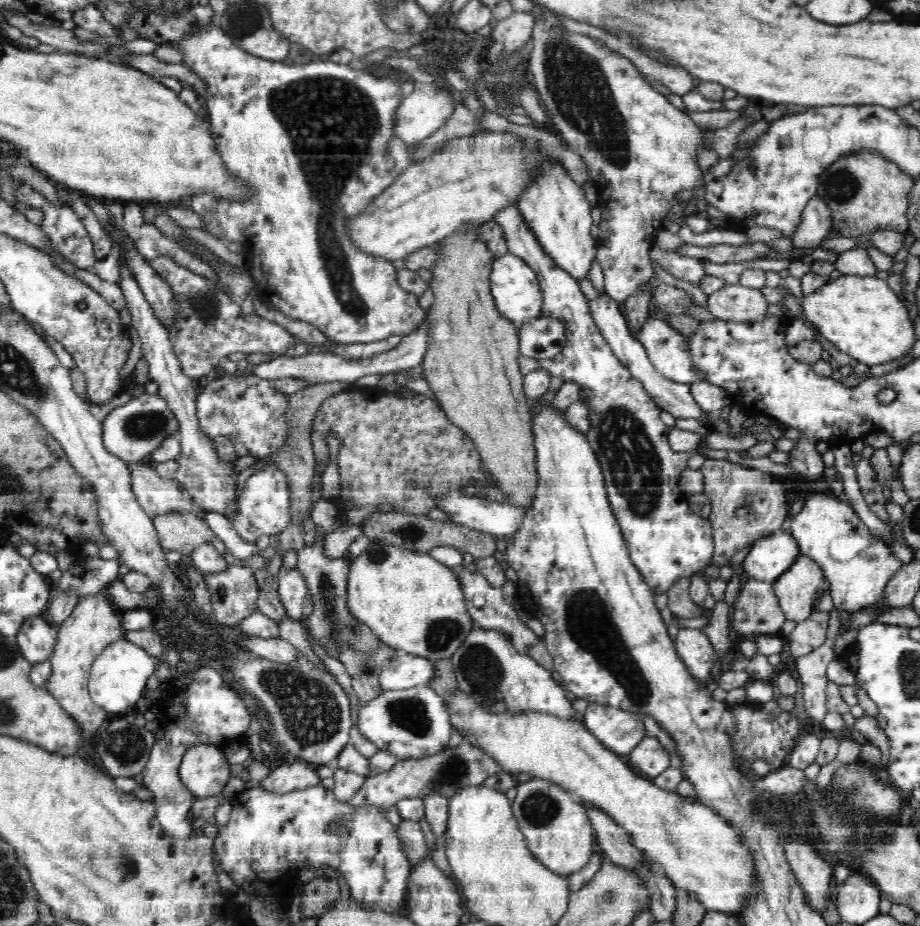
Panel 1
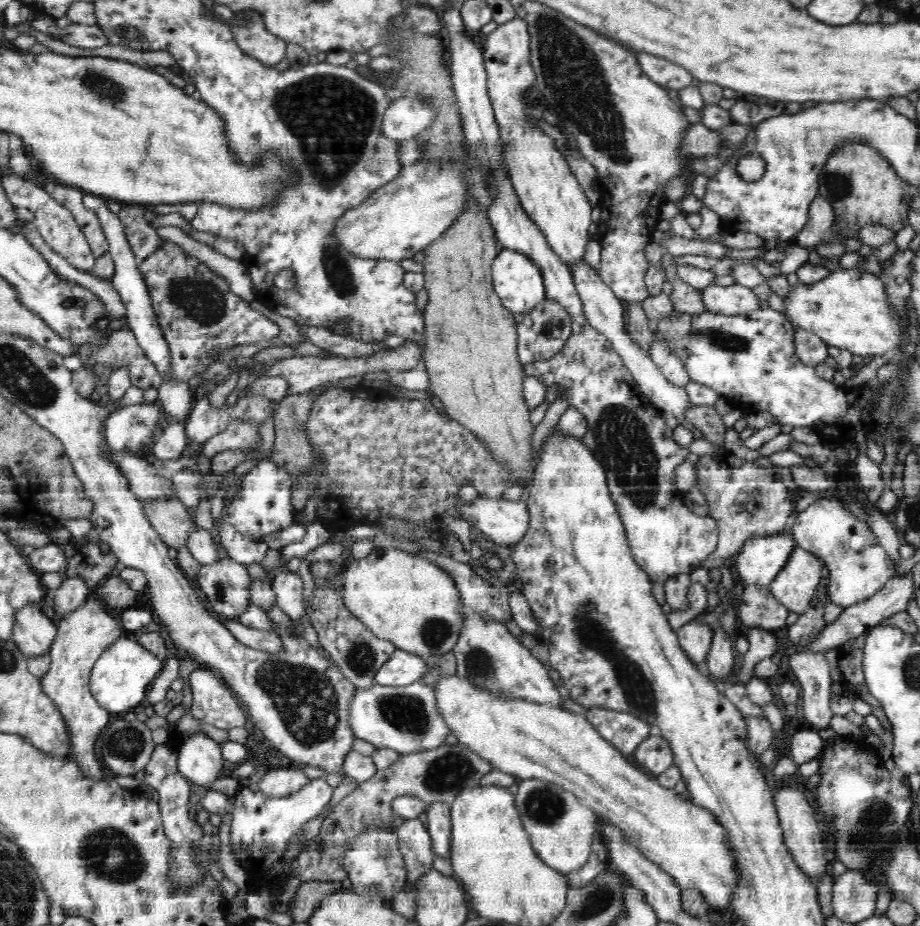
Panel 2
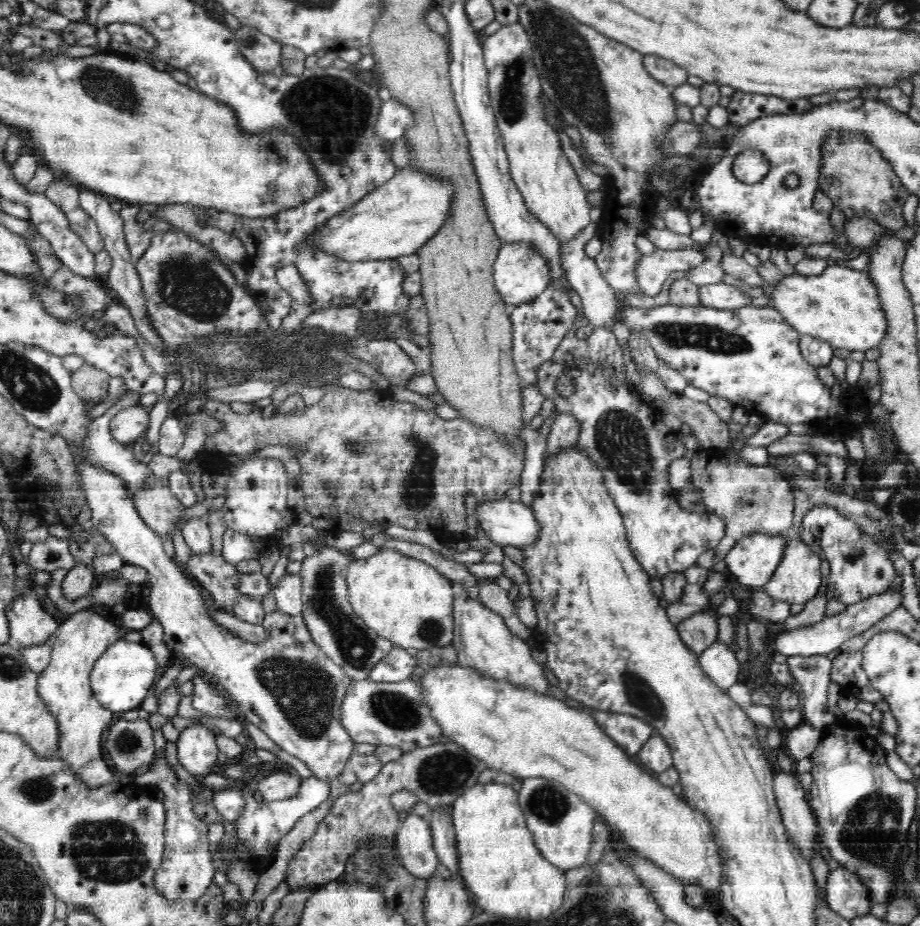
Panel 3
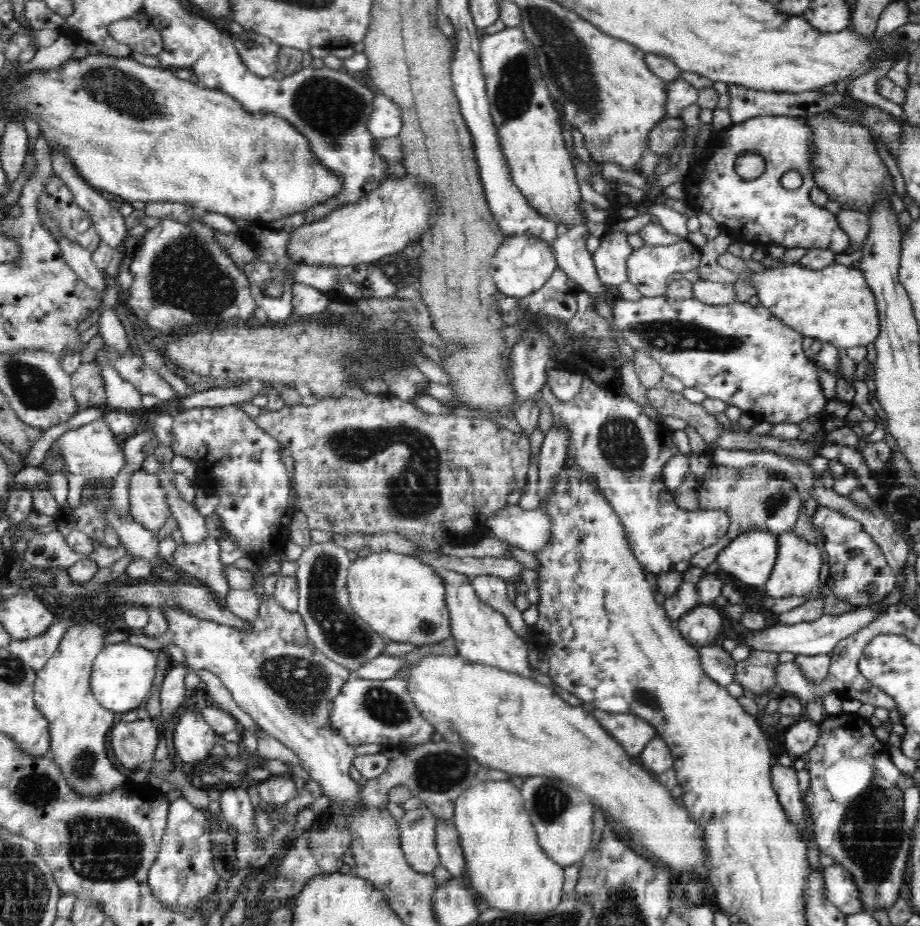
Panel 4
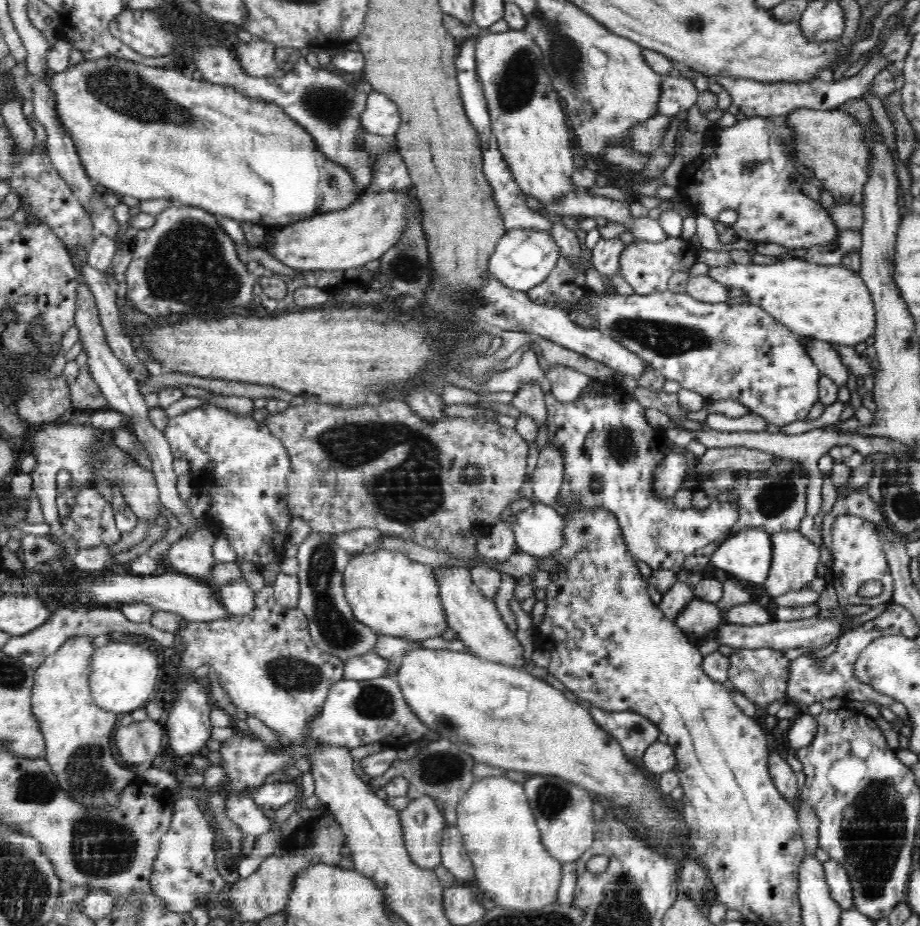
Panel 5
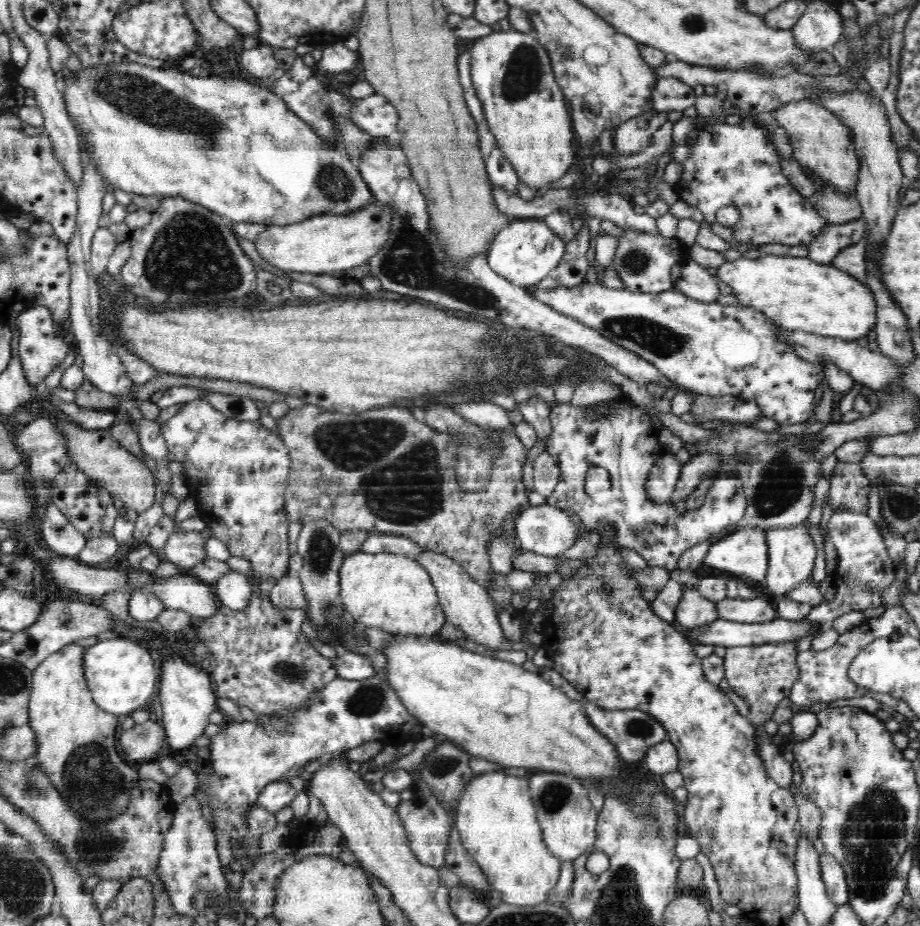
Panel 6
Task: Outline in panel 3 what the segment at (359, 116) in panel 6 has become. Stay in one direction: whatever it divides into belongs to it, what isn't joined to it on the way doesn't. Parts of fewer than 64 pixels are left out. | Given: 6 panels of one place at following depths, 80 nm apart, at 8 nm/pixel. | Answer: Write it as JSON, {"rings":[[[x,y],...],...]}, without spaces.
{"rings":[[[394,98],[383,101],[374,132],[380,139],[391,142],[403,138],[408,125],[413,123],[411,112]]]}

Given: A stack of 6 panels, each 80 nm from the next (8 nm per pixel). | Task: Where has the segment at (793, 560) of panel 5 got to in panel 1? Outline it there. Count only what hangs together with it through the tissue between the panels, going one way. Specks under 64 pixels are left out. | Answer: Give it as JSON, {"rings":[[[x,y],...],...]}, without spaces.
{"rings":[[[800,553],[790,568],[773,583],[775,596],[785,617],[796,624],[812,614],[814,599],[824,580],[821,565],[813,557]]]}

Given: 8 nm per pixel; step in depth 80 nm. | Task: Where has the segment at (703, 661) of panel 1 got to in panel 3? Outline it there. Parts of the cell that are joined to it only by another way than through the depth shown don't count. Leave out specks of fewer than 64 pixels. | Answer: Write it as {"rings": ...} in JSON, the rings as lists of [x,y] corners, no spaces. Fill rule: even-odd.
{"rings":[[[703,610],[682,620],[676,628],[684,643],[700,656],[708,646],[717,640],[718,618],[716,613]],[[694,632],[701,632],[704,634],[704,638],[696,639]]]}

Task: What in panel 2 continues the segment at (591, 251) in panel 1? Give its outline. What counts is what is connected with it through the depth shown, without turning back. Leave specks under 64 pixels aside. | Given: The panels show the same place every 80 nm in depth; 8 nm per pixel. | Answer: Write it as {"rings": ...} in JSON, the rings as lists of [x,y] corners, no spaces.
{"rings":[[[517,16],[499,24],[488,35],[483,51],[487,91],[503,142],[508,176],[521,201],[521,207],[528,213],[530,220],[545,233],[550,248],[570,267],[586,254],[586,246],[591,239],[588,228],[592,224],[590,214],[593,207],[570,171],[564,154],[556,150],[555,140],[543,130],[540,132],[540,126],[536,128],[533,123],[524,120],[524,110],[528,106],[524,96],[535,86],[536,75],[528,66],[530,47],[528,23]]]}

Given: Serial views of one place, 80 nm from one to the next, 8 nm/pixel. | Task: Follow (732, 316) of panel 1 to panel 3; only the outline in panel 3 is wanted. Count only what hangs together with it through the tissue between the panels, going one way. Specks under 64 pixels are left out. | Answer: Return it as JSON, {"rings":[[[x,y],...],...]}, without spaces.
{"rings":[[[724,283],[699,285],[698,294],[701,305],[716,309],[738,309],[752,303],[746,291]]]}

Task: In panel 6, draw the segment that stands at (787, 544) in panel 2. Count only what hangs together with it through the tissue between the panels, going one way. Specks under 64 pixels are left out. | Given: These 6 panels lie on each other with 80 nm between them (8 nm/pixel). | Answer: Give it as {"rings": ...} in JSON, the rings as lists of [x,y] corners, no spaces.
{"rings":[[[746,527],[718,538],[708,548],[704,564],[728,571],[731,576],[764,582],[768,570],[766,531]]]}

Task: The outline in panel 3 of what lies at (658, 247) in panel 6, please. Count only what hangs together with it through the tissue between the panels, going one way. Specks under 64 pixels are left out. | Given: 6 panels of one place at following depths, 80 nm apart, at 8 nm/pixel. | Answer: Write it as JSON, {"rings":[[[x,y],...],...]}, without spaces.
{"rings":[[[658,248],[651,255],[640,256],[634,268],[640,292],[648,296],[657,295],[672,272],[690,270],[700,266],[704,260],[704,252],[693,248],[680,248],[680,250]]]}

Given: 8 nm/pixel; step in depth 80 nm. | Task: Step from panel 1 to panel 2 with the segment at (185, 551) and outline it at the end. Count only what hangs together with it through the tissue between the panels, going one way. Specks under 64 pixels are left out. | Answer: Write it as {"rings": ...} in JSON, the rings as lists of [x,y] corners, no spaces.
{"rings":[[[178,498],[142,502],[146,519],[161,536],[162,542],[177,551],[187,546],[192,532],[196,530],[196,521],[190,517],[187,506]]]}

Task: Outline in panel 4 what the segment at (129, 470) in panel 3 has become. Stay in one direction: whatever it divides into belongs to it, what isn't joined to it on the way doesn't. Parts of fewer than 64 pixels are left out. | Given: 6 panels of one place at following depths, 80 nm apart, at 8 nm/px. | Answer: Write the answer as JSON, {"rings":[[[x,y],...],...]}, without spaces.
{"rings":[[[103,417],[84,424],[76,430],[66,431],[54,442],[52,448],[50,448],[53,452],[50,454],[64,458],[67,479],[69,480],[67,503],[72,509],[77,509],[80,506],[82,489],[90,479],[112,481],[122,472],[122,468],[126,466],[126,456],[122,447],[123,443],[116,438]]]}

